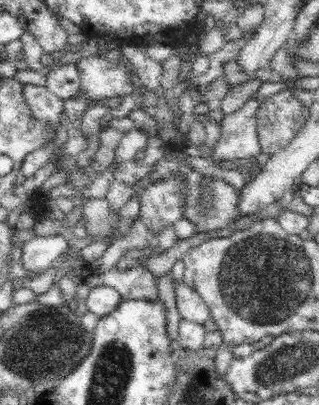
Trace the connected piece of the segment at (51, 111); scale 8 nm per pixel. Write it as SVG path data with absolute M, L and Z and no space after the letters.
M22 84L24 98L33 110L33 115L56 128L60 113L64 110L61 98L45 86Z

